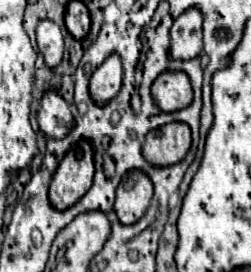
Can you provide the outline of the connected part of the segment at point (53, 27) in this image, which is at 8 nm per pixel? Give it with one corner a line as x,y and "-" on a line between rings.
42,19
36,27
36,41
38,41
38,51
44,55
46,65
56,67
62,61
64,53
64,37
60,27
54,21

